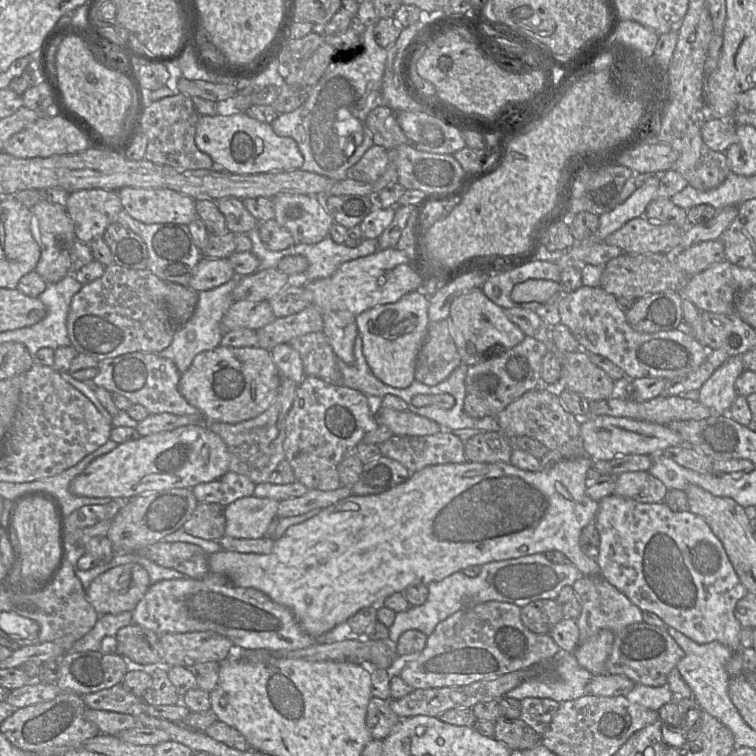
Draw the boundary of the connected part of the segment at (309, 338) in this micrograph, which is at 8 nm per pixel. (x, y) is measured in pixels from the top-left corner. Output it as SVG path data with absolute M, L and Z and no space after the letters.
M323 331L311 332L292 339L289 344L299 353L305 376L320 378L328 383L342 383L337 357Z

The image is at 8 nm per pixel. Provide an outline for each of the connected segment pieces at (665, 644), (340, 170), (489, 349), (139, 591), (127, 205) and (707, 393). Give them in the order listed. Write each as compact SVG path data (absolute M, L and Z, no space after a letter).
M645 621L630 624L614 632L610 655L605 663L605 673L624 675L636 684L645 686L663 686L684 652L665 629L653 626Z
M367 26L363 33L362 54L359 54L360 51L352 52L349 57L341 57L341 61L331 63L317 84L308 89L308 98L299 108L292 112L279 114L270 123L276 135L291 137L298 144L304 158L301 170L314 172L335 181L346 179L346 171L374 145L372 134L366 127L365 120L372 109L382 104L381 88L387 57L387 50L375 41L374 26Z
M481 289L455 298L450 306L449 321L461 363L468 367L498 357L522 342L526 336L507 318L504 309L488 299Z
M137 563L116 566L97 576L85 590L99 615L132 611L150 586L147 570Z
M123 187L118 195L123 209L144 224L188 225L198 217L195 200L171 189Z
M742 355L730 356L713 374L704 382L699 391L699 402L711 408L714 414L726 414L738 396L735 391L735 381L745 370Z

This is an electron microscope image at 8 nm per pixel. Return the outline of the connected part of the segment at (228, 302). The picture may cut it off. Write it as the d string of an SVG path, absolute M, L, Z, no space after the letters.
M235 276L219 287L198 292L199 299L193 316L183 326L177 328L172 343L157 353L160 357L171 360L180 374L190 367L197 354L212 350L220 345L224 334L221 330L221 320L234 302L232 292L239 280L240 277Z

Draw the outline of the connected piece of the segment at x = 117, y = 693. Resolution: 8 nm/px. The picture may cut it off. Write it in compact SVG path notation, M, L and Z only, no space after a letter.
M121 684L94 693L81 695L87 708L138 716L144 712L145 702L126 691Z

